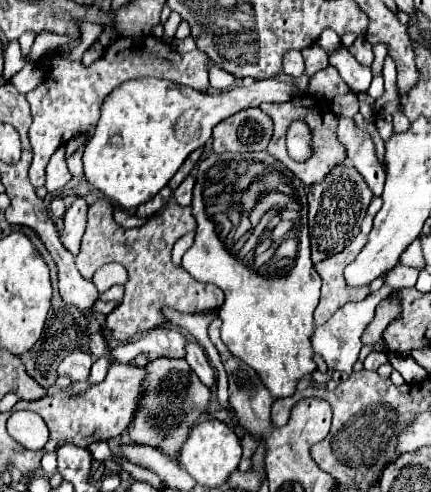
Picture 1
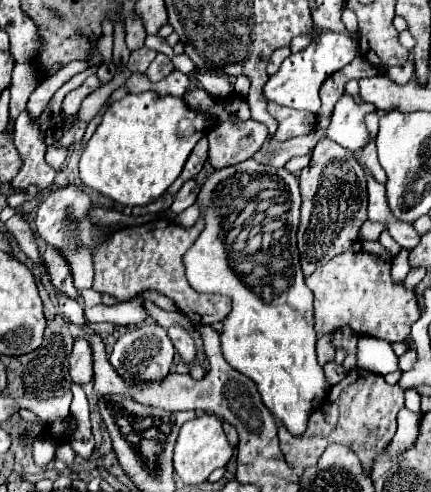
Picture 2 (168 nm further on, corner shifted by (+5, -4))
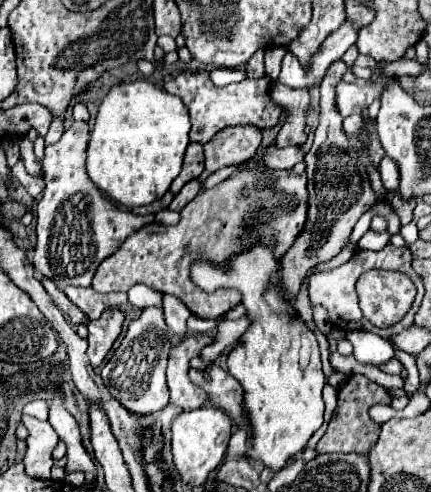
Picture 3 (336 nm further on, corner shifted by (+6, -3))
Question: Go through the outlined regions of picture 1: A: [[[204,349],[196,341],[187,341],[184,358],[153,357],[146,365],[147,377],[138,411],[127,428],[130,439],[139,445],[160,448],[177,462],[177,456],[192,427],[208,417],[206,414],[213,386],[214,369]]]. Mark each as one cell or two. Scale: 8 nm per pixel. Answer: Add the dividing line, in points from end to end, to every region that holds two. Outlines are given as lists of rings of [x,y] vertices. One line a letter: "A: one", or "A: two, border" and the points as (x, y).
A: two, border (184, 357), (191, 370), (209, 387)

